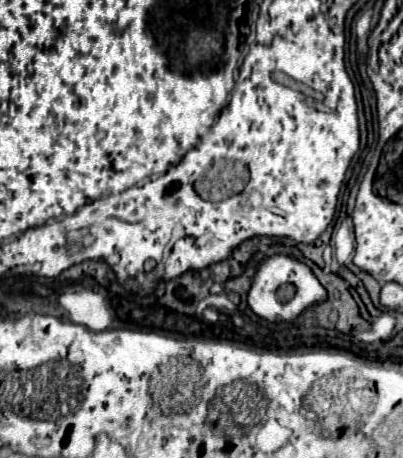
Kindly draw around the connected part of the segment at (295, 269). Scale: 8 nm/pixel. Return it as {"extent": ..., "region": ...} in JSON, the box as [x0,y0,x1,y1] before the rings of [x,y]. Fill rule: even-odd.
{"extent":[248,255,326,321],"region":[[[274,255],[274,257],[268,257],[262,261],[262,265],[258,267],[258,273],[254,277],[254,283],[252,283],[252,289],[248,293],[248,305],[250,309],[266,319],[266,321],[292,321],[296,319],[302,311],[314,307],[314,305],[320,305],[326,301],[326,289],[320,285],[320,281],[316,279],[316,275],[300,261],[292,259],[292,257],[286,257],[286,255]],[[282,283],[292,283],[296,285],[296,295],[294,299],[286,301],[286,303],[280,303],[276,299],[276,289],[282,285]]]}

